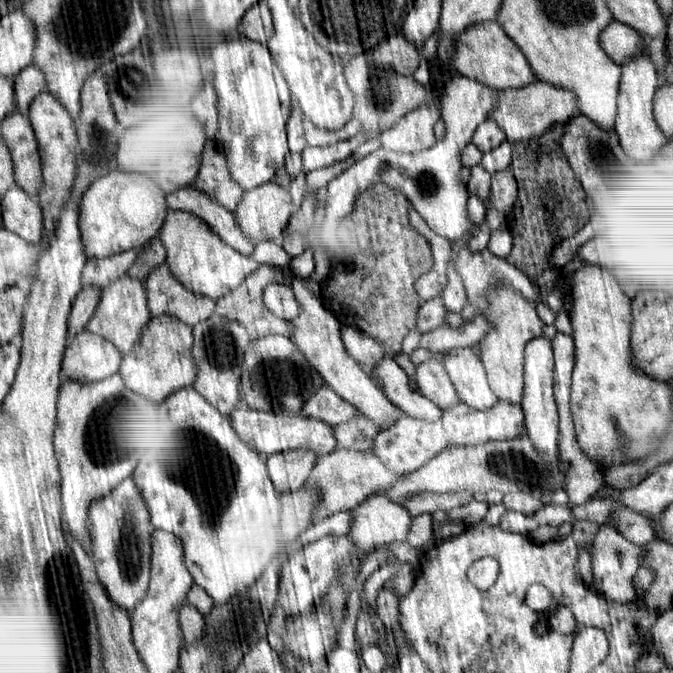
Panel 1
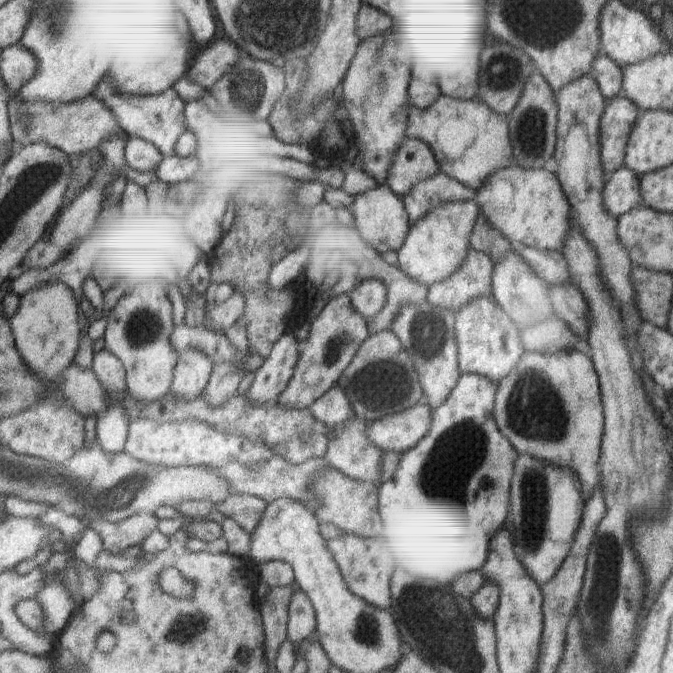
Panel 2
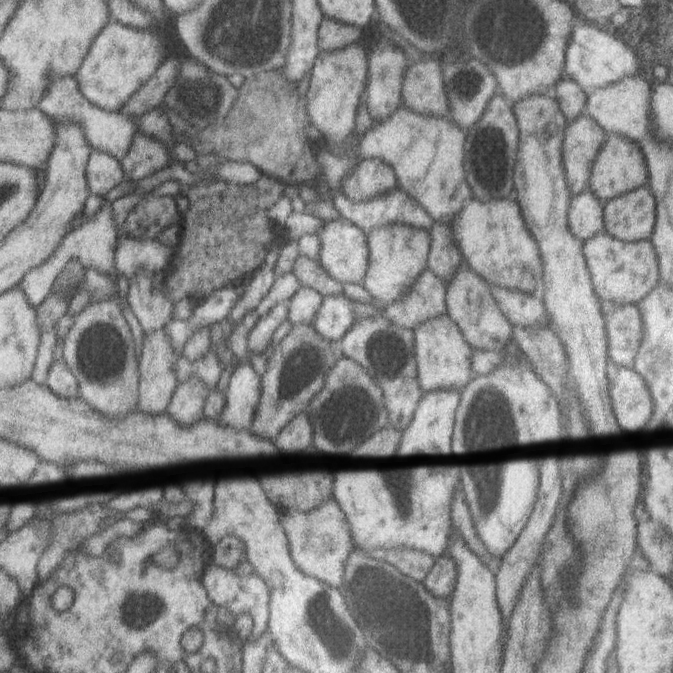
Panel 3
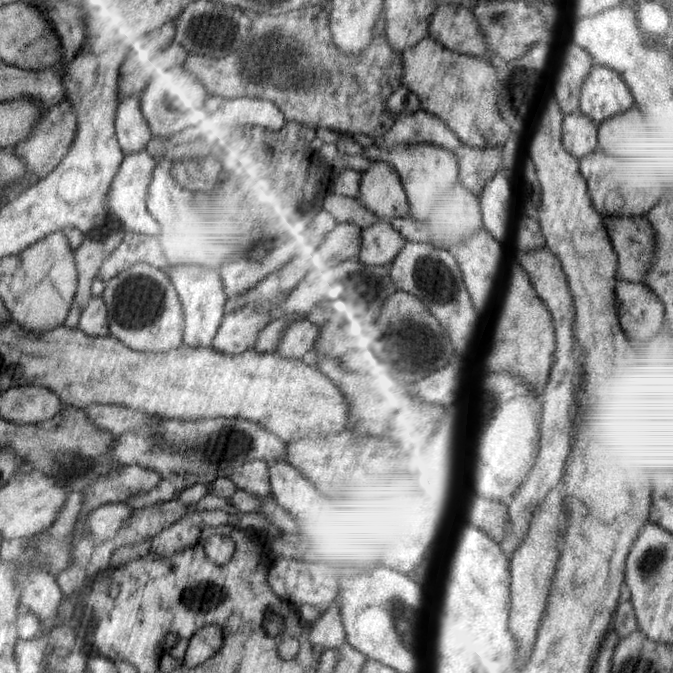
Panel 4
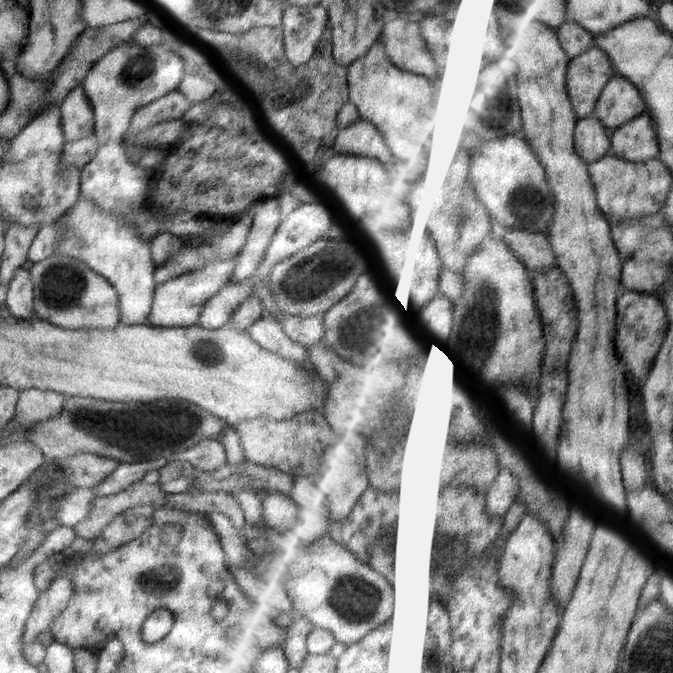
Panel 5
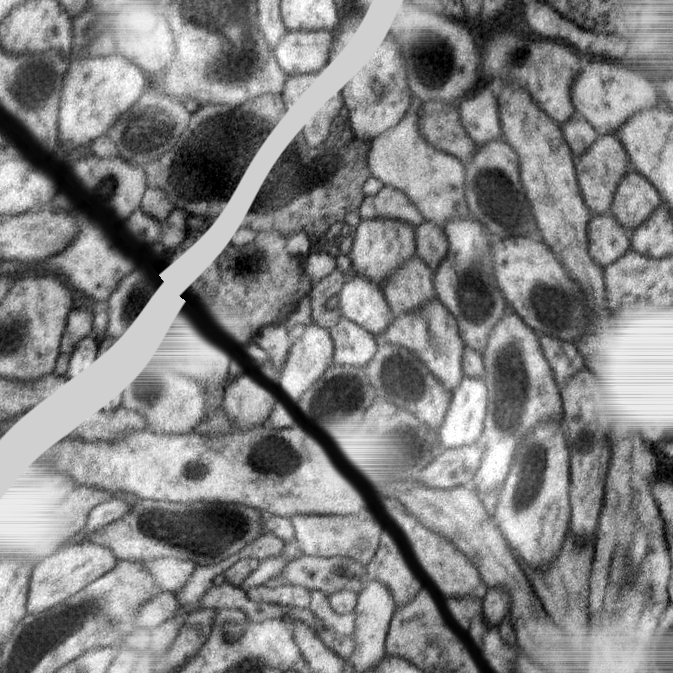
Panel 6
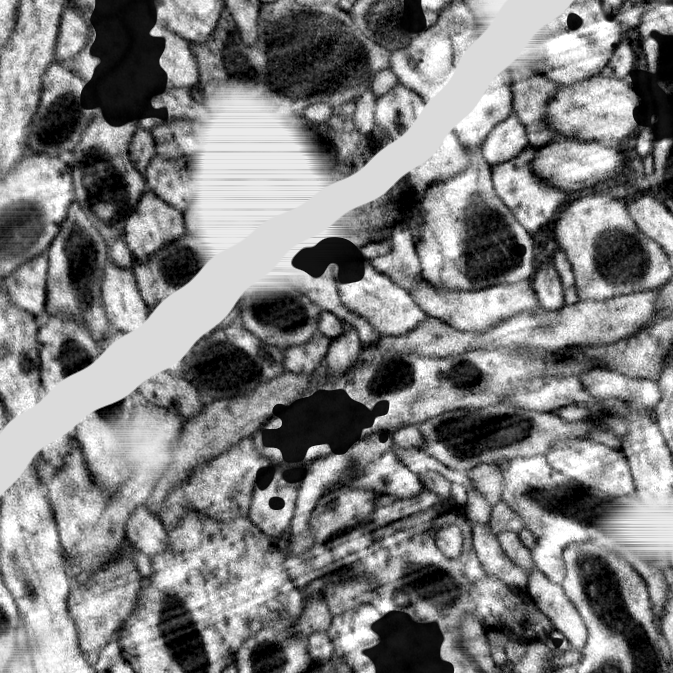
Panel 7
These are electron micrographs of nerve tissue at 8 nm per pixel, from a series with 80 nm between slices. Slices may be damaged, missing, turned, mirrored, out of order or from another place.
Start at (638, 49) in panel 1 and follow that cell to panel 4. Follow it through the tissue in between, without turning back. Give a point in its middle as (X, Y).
(23, 36)

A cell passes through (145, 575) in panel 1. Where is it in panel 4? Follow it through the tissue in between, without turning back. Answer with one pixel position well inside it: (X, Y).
(489, 419)

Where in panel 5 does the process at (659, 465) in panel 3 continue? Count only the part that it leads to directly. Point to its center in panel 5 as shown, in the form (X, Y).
(664, 388)

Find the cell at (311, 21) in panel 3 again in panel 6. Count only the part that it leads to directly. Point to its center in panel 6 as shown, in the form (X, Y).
(269, 19)

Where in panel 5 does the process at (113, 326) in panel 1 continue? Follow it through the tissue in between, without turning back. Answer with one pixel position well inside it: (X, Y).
(461, 225)

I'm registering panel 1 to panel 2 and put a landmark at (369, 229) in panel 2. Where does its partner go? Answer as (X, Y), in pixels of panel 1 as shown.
(269, 229)

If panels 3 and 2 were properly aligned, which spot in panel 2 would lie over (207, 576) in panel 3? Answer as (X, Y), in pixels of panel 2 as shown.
(259, 597)

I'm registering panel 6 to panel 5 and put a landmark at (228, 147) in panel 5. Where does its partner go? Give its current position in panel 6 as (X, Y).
(217, 282)

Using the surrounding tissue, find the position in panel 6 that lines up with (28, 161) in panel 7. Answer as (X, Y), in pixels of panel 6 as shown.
(553, 250)

